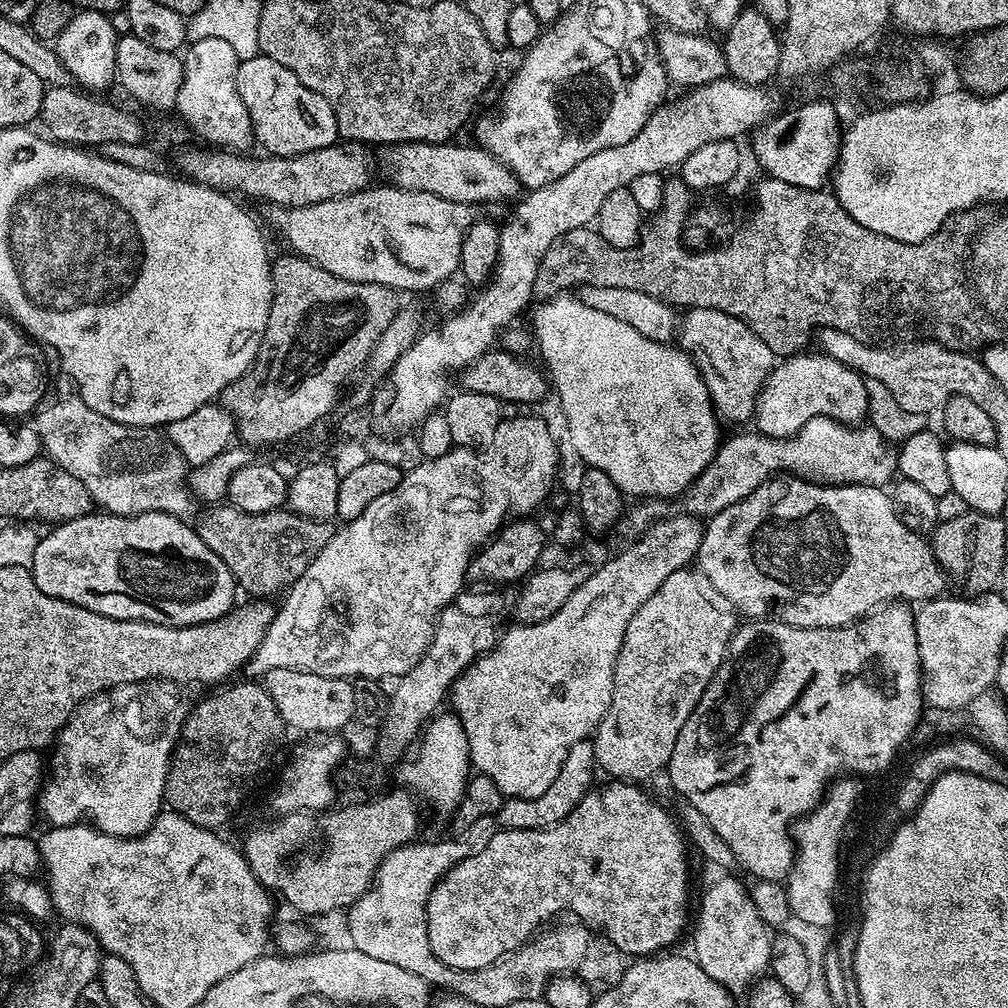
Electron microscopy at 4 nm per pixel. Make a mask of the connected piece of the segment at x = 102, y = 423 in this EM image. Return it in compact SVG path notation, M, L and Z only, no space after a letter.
M75 394L69 396L69 400L45 399L34 412L34 418L36 418L34 427L40 439L41 449L47 453L54 463L62 466L70 474L74 474L74 478L78 478L82 482L82 486L86 486L86 490L90 490L93 505L97 509L111 512L113 516L137 516L143 512L165 512L171 516L188 518L188 515L192 512L192 504L194 505L194 497L190 487L190 465L184 460L184 455L168 441L167 435L163 431L154 428L135 428L129 424L119 424L102 414L98 414L90 406L86 406L86 402L82 402L79 396Z

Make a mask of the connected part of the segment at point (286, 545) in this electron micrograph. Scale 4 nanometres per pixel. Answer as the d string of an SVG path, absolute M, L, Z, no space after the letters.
M227 502L209 508L212 509L201 518L200 524L198 523L202 542L206 542L206 546L210 546L210 550L214 550L214 554L218 554L218 558L222 558L222 562L226 562L237 585L243 591L245 588L250 594L249 597L252 598L276 598L291 588L294 581L302 578L302 574L306 574L306 566L310 566L310 562L314 562L314 558L318 558L322 546L326 546L326 542L330 542L334 531L333 525L329 521L306 518L291 510L246 514Z

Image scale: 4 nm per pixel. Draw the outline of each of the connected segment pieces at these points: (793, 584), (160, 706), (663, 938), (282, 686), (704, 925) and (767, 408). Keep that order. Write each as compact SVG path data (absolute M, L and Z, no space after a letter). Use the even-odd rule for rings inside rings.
M777 474L762 481L749 496L742 498L742 502L734 502L734 506L726 506L726 510L711 517L704 524L704 537L700 543L700 553L697 554L695 563L700 564L699 575L707 581L710 588L710 583L712 583L713 589L711 588L711 591L717 597L725 596L729 600L727 603L741 617L764 618L771 613L775 619L783 620L790 626L798 626L799 628L841 628L847 624L853 624L862 616L870 615L886 604L913 602L912 600L923 602L943 597L946 592L944 587L950 584L944 567L938 562L936 555L932 553L931 543L921 533L912 532L904 525L902 518L898 518L891 495L883 487L875 484L823 484L809 482L807 479L791 474Z
M143 680L122 683L83 700L60 729L51 749L52 772L50 768L38 796L38 808L44 811L47 823L67 828L87 818L108 836L141 836L155 822L165 803L168 768L190 711L189 701L183 700L182 692L183 689L171 681Z
M608 783L612 784L604 784L601 788L600 785L593 787L591 792L584 795L582 802L578 802L578 806L574 806L571 814L552 828L505 828L494 831L485 840L482 850L473 852L464 860L459 860L445 876L440 877L440 881L434 886L428 899L428 941L430 950L434 950L438 962L459 972L473 972L489 968L503 956L509 956L514 950L518 950L533 939L545 927L544 920L566 911L567 908L576 915L573 917L585 928L608 939L628 958L647 958L671 949L668 947L683 934L684 927L687 924L689 927L690 924L690 916L688 920L688 852L690 853L690 848L685 843L686 836L677 817L672 817L650 793L643 792L640 789L643 787L639 783Z
M275 668L262 677L262 683L270 698L274 698L274 706L278 706L278 714L282 714L285 725L289 729L297 728L298 731L304 732L300 734L336 734L344 730L340 728L353 723L355 708L351 679Z
M735 875L728 876L714 883L704 892L705 896L700 900L700 917L697 920L695 917L694 920L696 933L692 936L693 950L691 951L710 979L721 984L727 992L744 994L769 971L772 962L772 936L768 925L764 923L764 919L760 917L754 906L751 891L746 884L744 888L743 882L736 879Z
M789 355L785 364L780 362L773 367L764 389L756 398L754 428L760 435L787 438L819 416L829 416L841 424L856 426L869 415L865 377L855 368L847 368L829 356L808 355Z

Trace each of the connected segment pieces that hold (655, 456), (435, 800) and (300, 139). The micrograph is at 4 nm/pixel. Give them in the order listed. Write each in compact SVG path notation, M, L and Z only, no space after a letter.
M561 294L545 299L535 305L536 313L532 316L531 335L534 337L534 348L540 351L540 356L544 359L543 367L546 375L554 389L554 396L560 399L560 412L564 415L564 424L568 427L568 440L572 443L572 448L585 460L588 468L597 468L610 478L618 486L618 490L628 498L650 498L656 500L671 500L676 496L681 497L683 492L696 480L698 474L702 472L716 457L718 449L722 443L720 436L719 417L711 400L708 387L705 385L704 377L699 368L693 362L691 356L682 348L674 344L659 344L646 334L638 334L630 322L621 322L619 318L613 318L610 314L602 314L602 310L594 310L594 306L586 306L586 302L580 300L576 294Z
M437 714L424 725L419 737L418 747L415 749L416 757L412 760L412 765L408 768L408 784L417 797L422 798L436 812L441 812L444 818L451 817L460 804L460 799L464 796L464 787L470 779L470 750L468 749L468 739L466 730L462 722L454 714Z
M257 54L254 58L240 61L238 74L238 94L250 114L252 129L256 135L256 144L264 147L265 153L274 156L297 156L306 154L310 150L322 150L326 146L337 143L340 131L334 118L334 110L322 94L314 94L302 82L298 82L298 74L286 70L282 62L274 62L274 58Z

